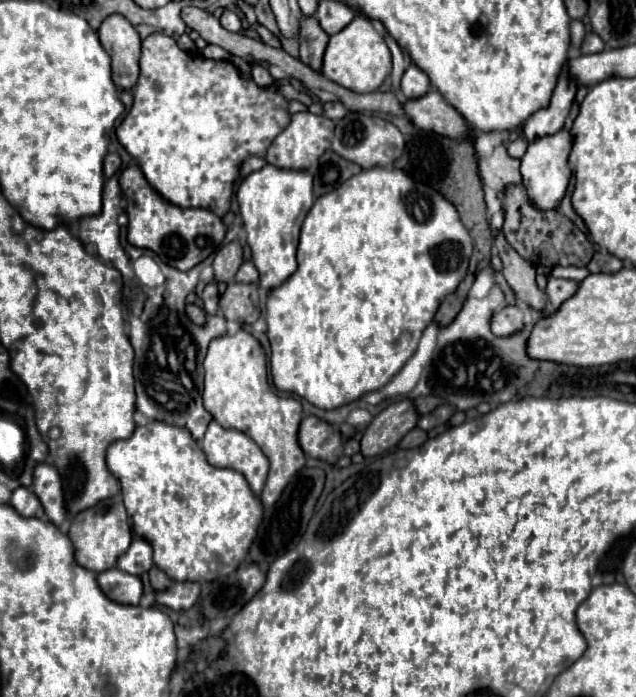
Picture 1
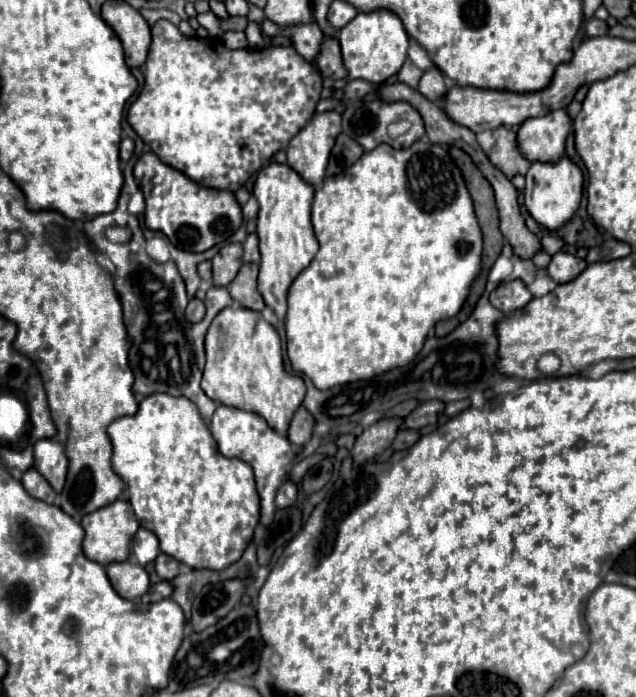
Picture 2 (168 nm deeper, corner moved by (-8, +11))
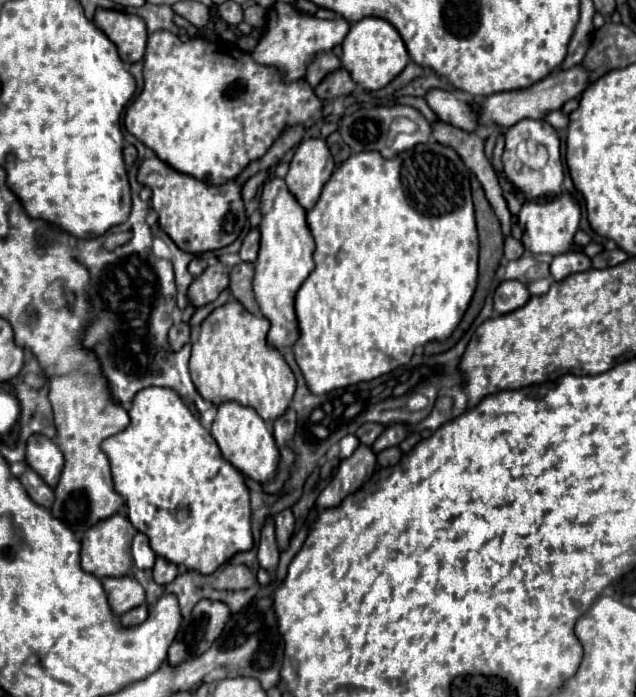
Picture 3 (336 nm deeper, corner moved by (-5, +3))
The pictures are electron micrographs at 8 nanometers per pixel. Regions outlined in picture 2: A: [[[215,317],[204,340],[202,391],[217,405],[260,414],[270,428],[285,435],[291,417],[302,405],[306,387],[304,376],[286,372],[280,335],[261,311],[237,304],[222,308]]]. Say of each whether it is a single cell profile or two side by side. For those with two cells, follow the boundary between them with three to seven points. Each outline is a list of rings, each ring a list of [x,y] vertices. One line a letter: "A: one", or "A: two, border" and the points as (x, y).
A: one

